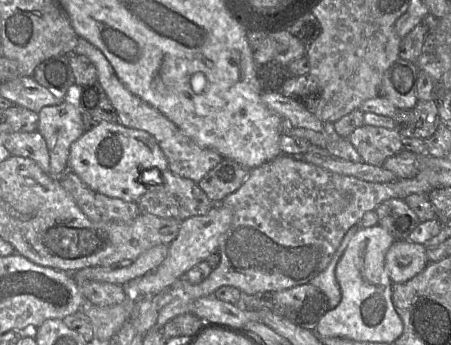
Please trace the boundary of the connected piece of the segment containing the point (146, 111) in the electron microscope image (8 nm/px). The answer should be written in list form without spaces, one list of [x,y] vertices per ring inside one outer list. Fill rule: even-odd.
[[[78,37],[74,53],[86,56],[97,68],[97,81],[116,110],[118,122],[127,128],[143,130],[153,136],[167,158],[169,170],[174,174],[198,183],[211,169],[221,162],[223,157],[218,152],[199,146],[161,112],[141,98],[133,95],[118,79],[104,54],[89,41]]]

